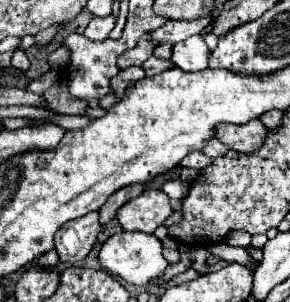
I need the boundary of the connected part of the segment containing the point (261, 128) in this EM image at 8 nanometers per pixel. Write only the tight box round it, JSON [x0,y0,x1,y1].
[215,119,267,153]

